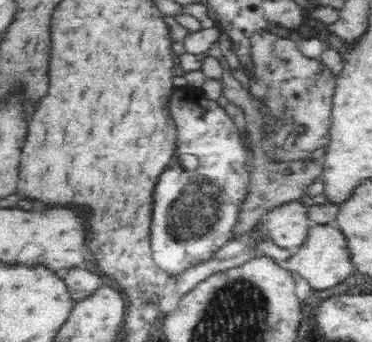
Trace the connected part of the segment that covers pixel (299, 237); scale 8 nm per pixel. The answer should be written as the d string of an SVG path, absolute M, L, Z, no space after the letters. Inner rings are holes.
M292 200L272 208L265 216L267 234L277 246L293 250L301 246L313 226L309 207L301 200Z

